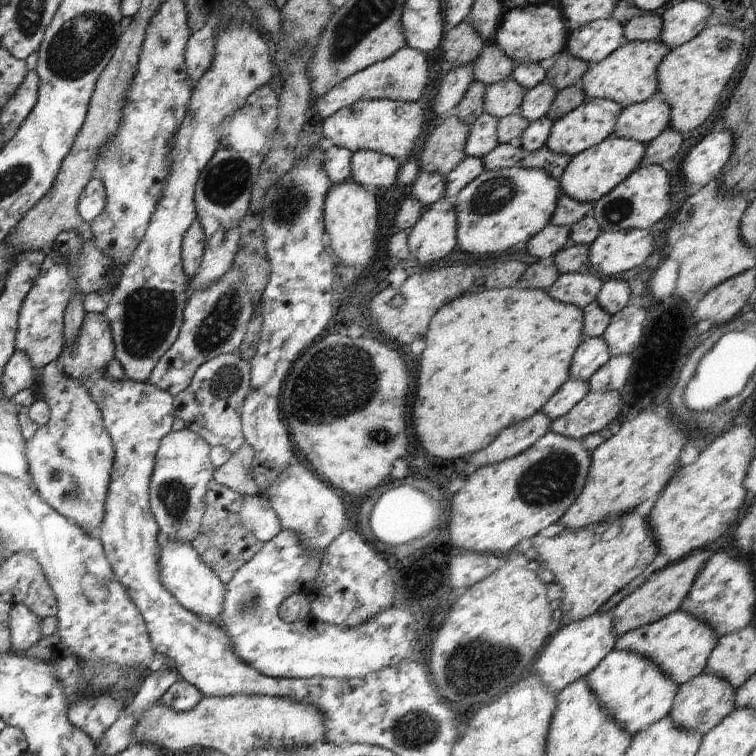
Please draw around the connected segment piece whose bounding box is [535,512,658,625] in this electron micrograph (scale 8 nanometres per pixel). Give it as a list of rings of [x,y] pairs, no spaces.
[[[631,512],[613,516],[575,531],[563,530],[559,535],[544,537],[540,546],[535,549],[536,562],[540,562],[542,568],[546,568],[554,574],[553,582],[560,584],[562,592],[564,592],[564,597],[561,598],[559,605],[559,610],[563,616],[560,620],[562,625],[569,625],[598,613],[601,604],[604,604],[613,594],[630,584],[636,576],[640,576],[646,570],[648,570],[648,574],[654,572],[650,568],[650,564],[658,555],[658,547],[651,534],[647,518],[642,518]]]

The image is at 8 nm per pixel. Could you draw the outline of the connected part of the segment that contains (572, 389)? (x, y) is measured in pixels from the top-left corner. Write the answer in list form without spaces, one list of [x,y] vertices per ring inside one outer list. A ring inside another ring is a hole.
[[[568,379],[540,411],[552,421],[568,414],[590,392],[589,386],[587,381]]]

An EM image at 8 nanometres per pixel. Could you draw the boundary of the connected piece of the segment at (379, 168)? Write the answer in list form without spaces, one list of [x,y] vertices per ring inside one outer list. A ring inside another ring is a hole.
[[[365,150],[365,151],[356,151],[351,158],[350,168],[351,168],[351,178],[356,183],[362,186],[377,186],[377,188],[388,188],[392,186],[396,179],[403,179],[399,175],[398,170],[402,166],[403,161],[392,158],[391,156],[382,154],[378,151]]]

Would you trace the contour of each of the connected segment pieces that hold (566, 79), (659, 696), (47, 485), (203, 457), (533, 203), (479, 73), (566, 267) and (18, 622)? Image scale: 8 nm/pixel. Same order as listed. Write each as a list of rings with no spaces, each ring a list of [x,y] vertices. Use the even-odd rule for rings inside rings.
[[[566,48],[558,54],[552,68],[546,71],[546,80],[555,88],[563,89],[578,83],[588,63],[568,54]]]
[[[618,649],[609,652],[600,664],[585,676],[585,681],[601,707],[632,737],[657,720],[669,716],[674,696],[679,689],[653,661],[639,654]]]
[[[58,361],[47,364],[39,373],[39,393],[49,406],[50,418],[44,426],[39,426],[30,439],[25,440],[28,472],[36,485],[38,494],[58,514],[78,525],[86,534],[97,535],[105,517],[105,500],[110,484],[115,450],[104,426],[102,415],[89,392],[72,377],[68,377]]]
[[[190,429],[170,431],[162,437],[150,479],[149,503],[159,532],[171,539],[190,543],[200,530],[206,508],[206,491],[215,466],[210,460],[211,446]]]
[[[512,168],[486,170],[455,196],[457,243],[470,254],[506,252],[518,242],[546,228],[553,215],[560,191],[559,181],[542,169]]]
[[[490,42],[483,46],[478,58],[473,62],[473,77],[476,81],[487,85],[510,78],[514,62],[508,58],[502,49]]]
[[[570,243],[554,254],[551,258],[559,274],[564,273],[584,273],[591,274],[592,276],[602,276],[589,261],[589,247],[586,245],[577,245]]]
[[[22,603],[11,605],[9,631],[14,652],[25,651],[41,639],[42,619]]]

